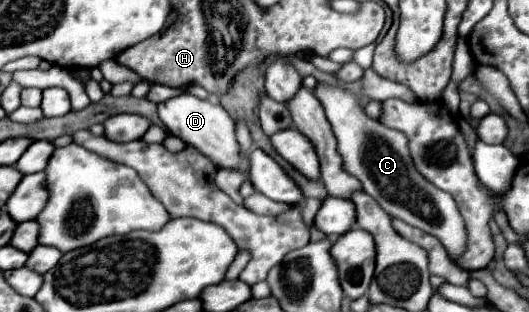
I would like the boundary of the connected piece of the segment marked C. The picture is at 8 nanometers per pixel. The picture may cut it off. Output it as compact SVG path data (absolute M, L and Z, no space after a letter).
M317 85L315 95L321 99L325 115L333 125L339 153L343 153L343 163L347 171L361 181L363 191L369 193L391 217L399 217L401 221L437 237L449 255L457 259L465 247L465 223L451 195L431 187L431 183L415 171L407 151L407 137L401 131L383 127L377 119L367 117L359 99L345 89Z

